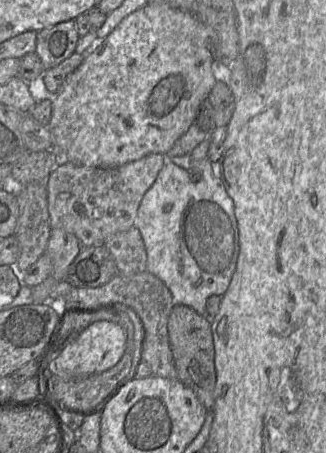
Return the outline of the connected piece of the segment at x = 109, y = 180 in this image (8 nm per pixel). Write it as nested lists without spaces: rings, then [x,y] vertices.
[[[150,154],[115,168],[100,168],[59,162],[46,179],[51,229],[64,229],[74,234],[82,247],[101,246],[110,236],[134,226],[140,202],[164,165],[164,155]]]

